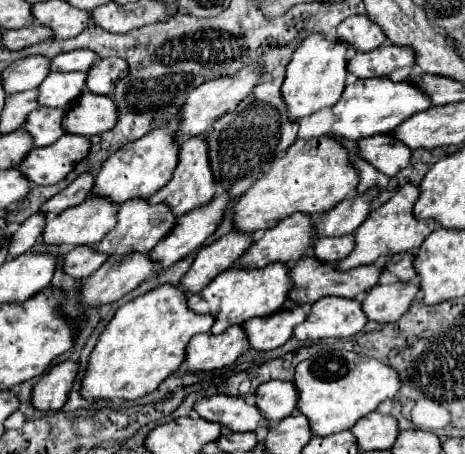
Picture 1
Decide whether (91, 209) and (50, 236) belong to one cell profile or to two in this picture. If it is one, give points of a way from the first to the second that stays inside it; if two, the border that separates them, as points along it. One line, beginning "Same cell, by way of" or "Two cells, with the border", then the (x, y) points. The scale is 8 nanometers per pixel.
Same cell, by way of (68, 220)

